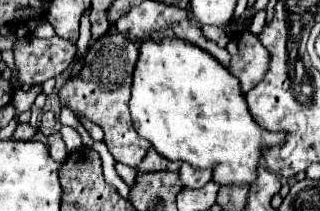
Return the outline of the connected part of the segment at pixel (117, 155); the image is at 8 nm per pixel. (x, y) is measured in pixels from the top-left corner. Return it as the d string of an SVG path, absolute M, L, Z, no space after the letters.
M105 34L93 40L93 46L85 54L85 64L81 72L69 78L59 90L61 106L67 106L77 118L89 118L93 124L101 126L105 132L105 144L117 162L137 168L145 158L151 144L143 140L129 116L131 98L131 76L139 60L137 46L123 34Z

